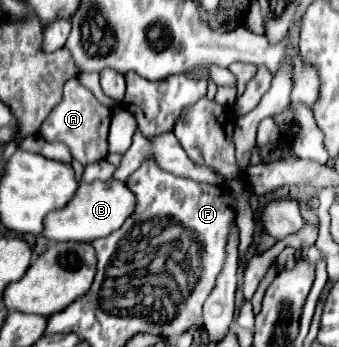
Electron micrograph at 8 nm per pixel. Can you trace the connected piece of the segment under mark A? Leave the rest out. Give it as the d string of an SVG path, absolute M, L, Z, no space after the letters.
M70 79L64 85L64 95L62 101L52 109L48 119L42 123L38 135L48 141L60 141L68 145L72 157L80 161L82 165L100 161L108 155L108 127L110 127L110 115L108 109L86 89L78 83L78 79Z

